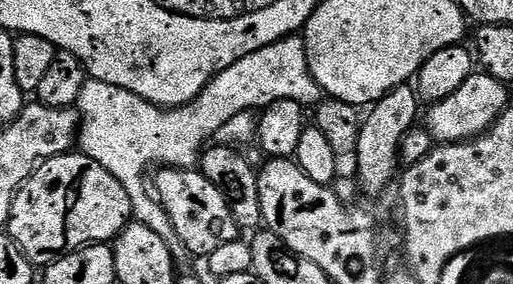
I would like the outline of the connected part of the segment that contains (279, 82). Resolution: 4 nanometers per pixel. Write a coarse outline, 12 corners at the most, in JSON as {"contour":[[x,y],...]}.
{"contour":[[305,41],[236,60],[186,106],[88,80],[76,146],[133,196],[133,217],[191,261],[149,166],[197,167],[232,116],[324,91]]}

